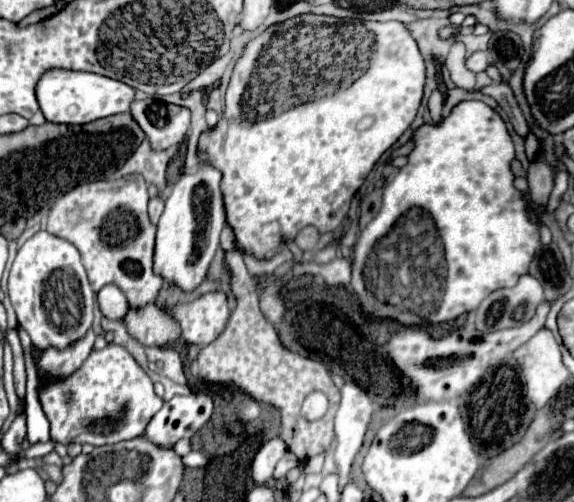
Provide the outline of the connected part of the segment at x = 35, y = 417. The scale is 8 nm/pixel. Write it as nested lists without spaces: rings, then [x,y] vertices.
[[[18,329],[18,335],[20,335],[20,341],[22,341],[27,375],[26,417],[28,417],[28,441],[34,445],[34,443],[50,439],[50,433],[48,433],[50,427],[48,427],[48,421],[44,417],[44,411],[42,411],[42,405],[40,405],[40,399],[38,399],[37,366],[32,358],[32,353],[28,353],[28,349],[32,349],[32,341],[30,341],[28,333],[22,331],[22,329]]]

